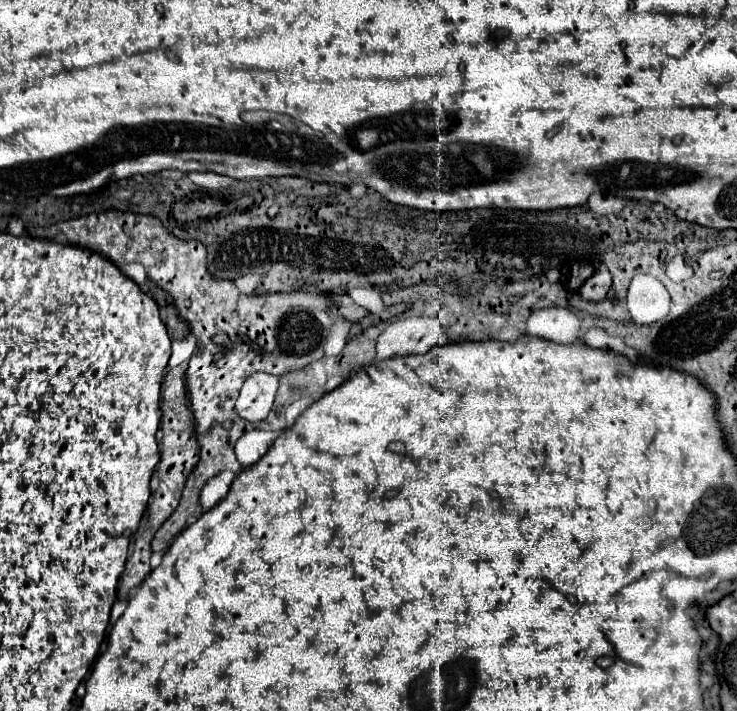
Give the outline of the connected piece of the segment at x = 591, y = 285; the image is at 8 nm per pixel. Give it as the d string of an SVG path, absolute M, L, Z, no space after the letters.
M600 269L600 271L596 271L588 281L582 283L580 293L582 293L582 297L588 299L588 301L602 301L602 299L606 297L610 285L612 285L612 275L610 275L610 271L608 271L608 269Z

